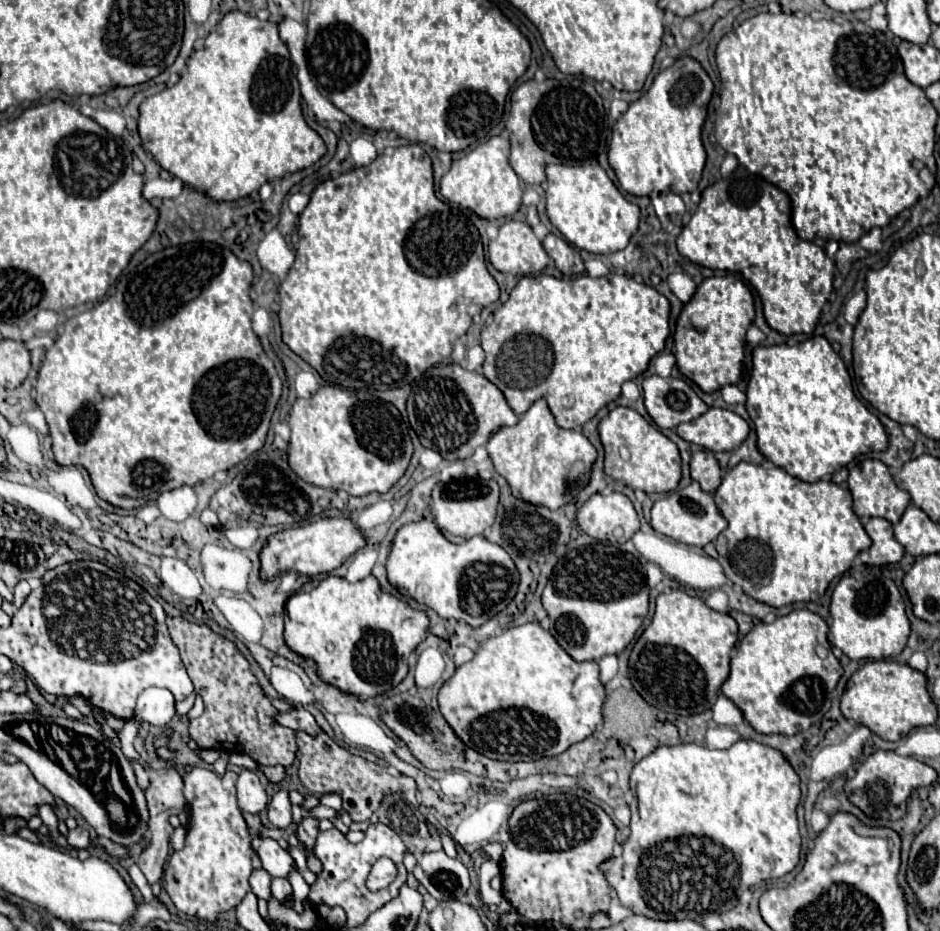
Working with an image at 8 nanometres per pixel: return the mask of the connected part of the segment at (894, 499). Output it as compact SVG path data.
M864 459L862 463L854 465L848 475L848 489L854 499L854 513L864 519L864 517L882 517L890 521L892 525L900 521L902 513L906 511L910 503L910 495L904 489L898 489L888 467L878 461L878 459Z

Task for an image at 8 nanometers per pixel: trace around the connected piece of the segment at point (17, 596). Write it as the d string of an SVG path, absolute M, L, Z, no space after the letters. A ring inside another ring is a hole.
M20 581L20 583L14 587L14 607L18 609L18 607L26 601L28 595L30 595L30 585L28 585L28 581Z

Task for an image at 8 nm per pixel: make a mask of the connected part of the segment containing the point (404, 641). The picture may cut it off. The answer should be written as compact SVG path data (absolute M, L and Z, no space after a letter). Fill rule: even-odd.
M330 575L328 579L322 579L320 585L314 587L310 593L298 593L298 595L294 595L286 607L284 641L300 657L314 661L316 673L324 683L334 685L346 695L354 695L360 701L366 701L370 697L394 689L406 677L408 655L426 637L428 617L424 611L416 611L406 603L402 603L400 599L396 599L394 595L382 591L376 577L372 575L356 583L348 583L342 577Z

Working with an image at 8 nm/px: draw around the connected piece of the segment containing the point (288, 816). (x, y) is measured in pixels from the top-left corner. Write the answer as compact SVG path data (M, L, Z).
M280 789L272 795L272 801L268 803L268 819L274 827L280 827L280 829L292 823L292 805L290 805L288 791Z

